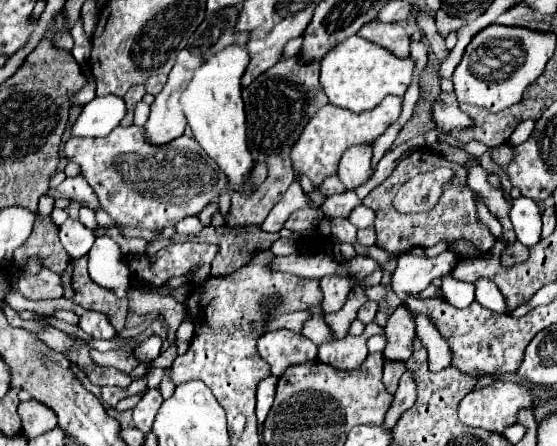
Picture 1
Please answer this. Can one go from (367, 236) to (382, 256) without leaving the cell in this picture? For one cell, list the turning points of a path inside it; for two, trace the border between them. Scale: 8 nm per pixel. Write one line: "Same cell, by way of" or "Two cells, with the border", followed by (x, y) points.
Two cells, with the border (356, 243), (358, 243), (358, 245), (362, 245), (362, 247), (371, 247), (375, 244)

